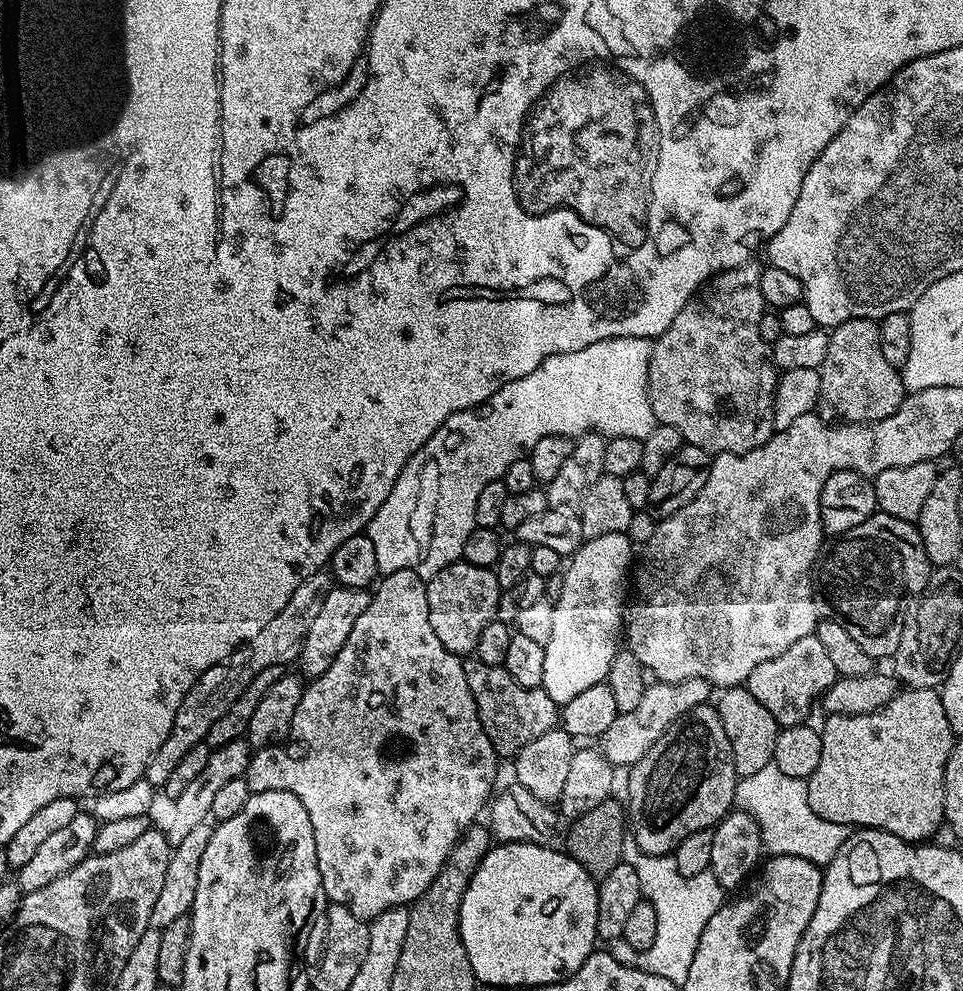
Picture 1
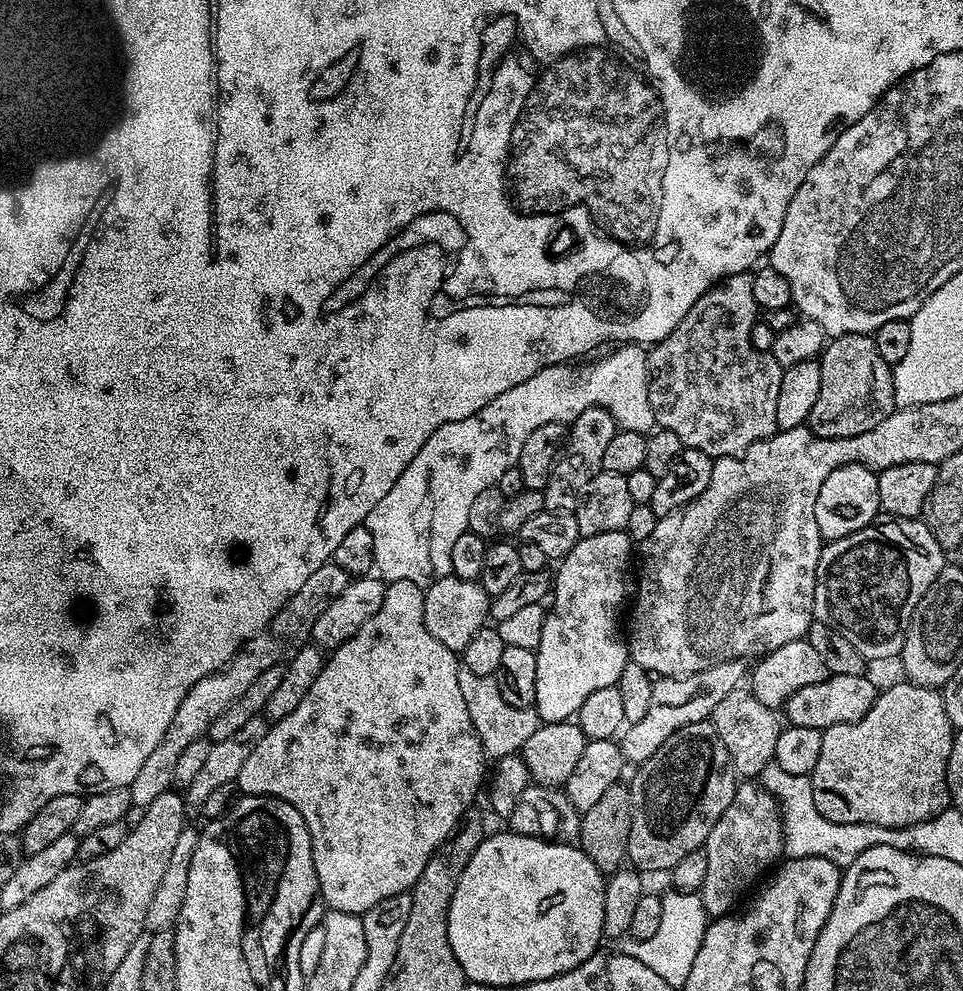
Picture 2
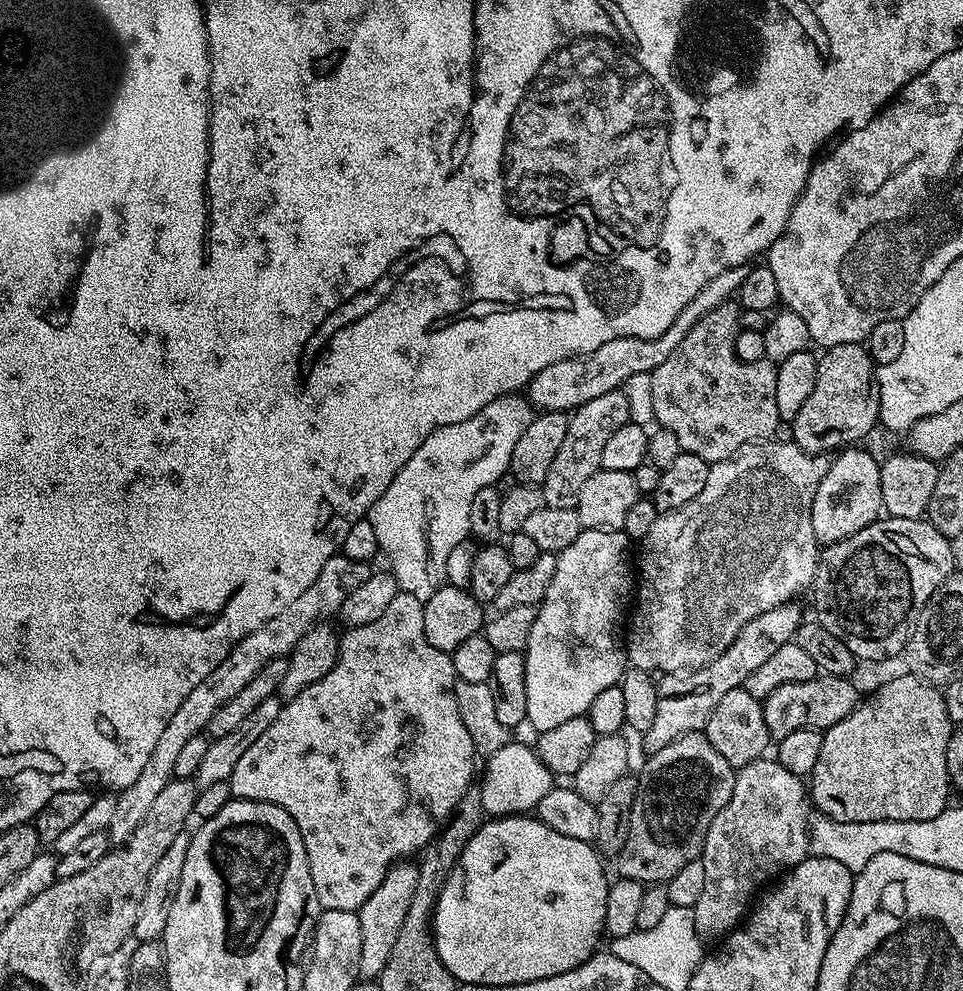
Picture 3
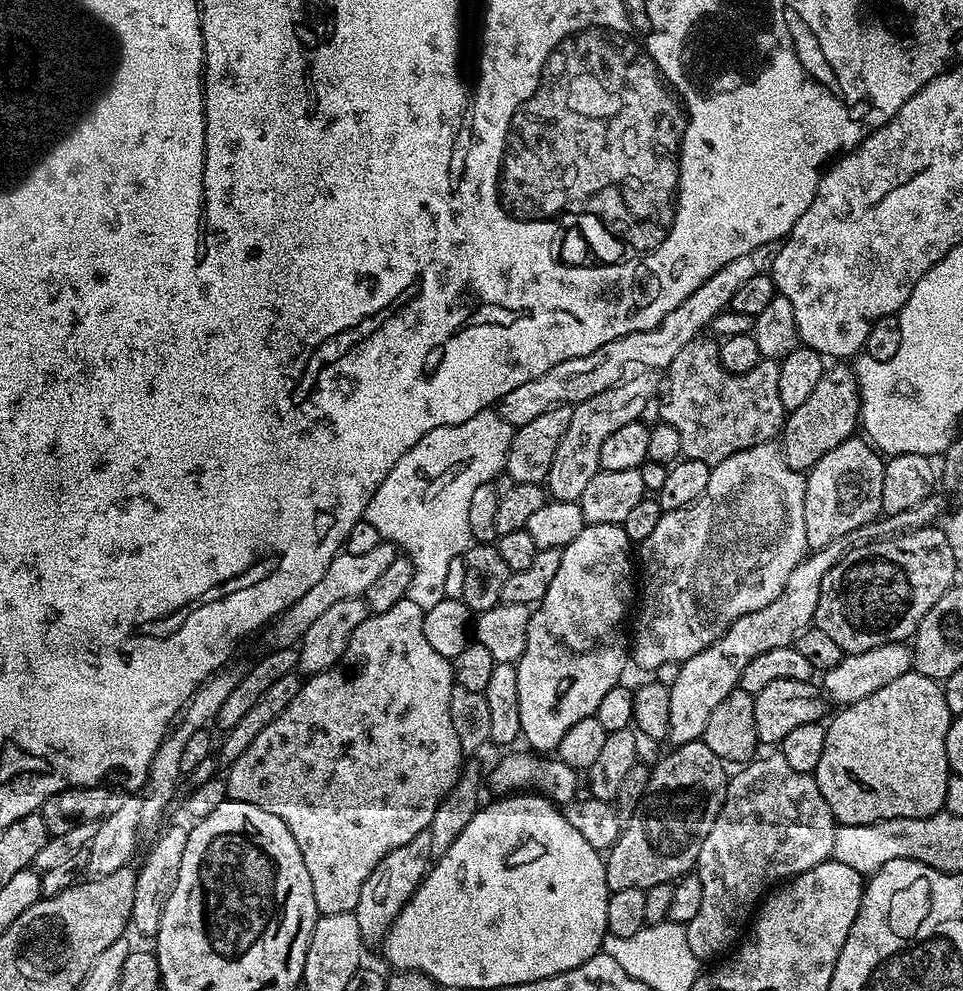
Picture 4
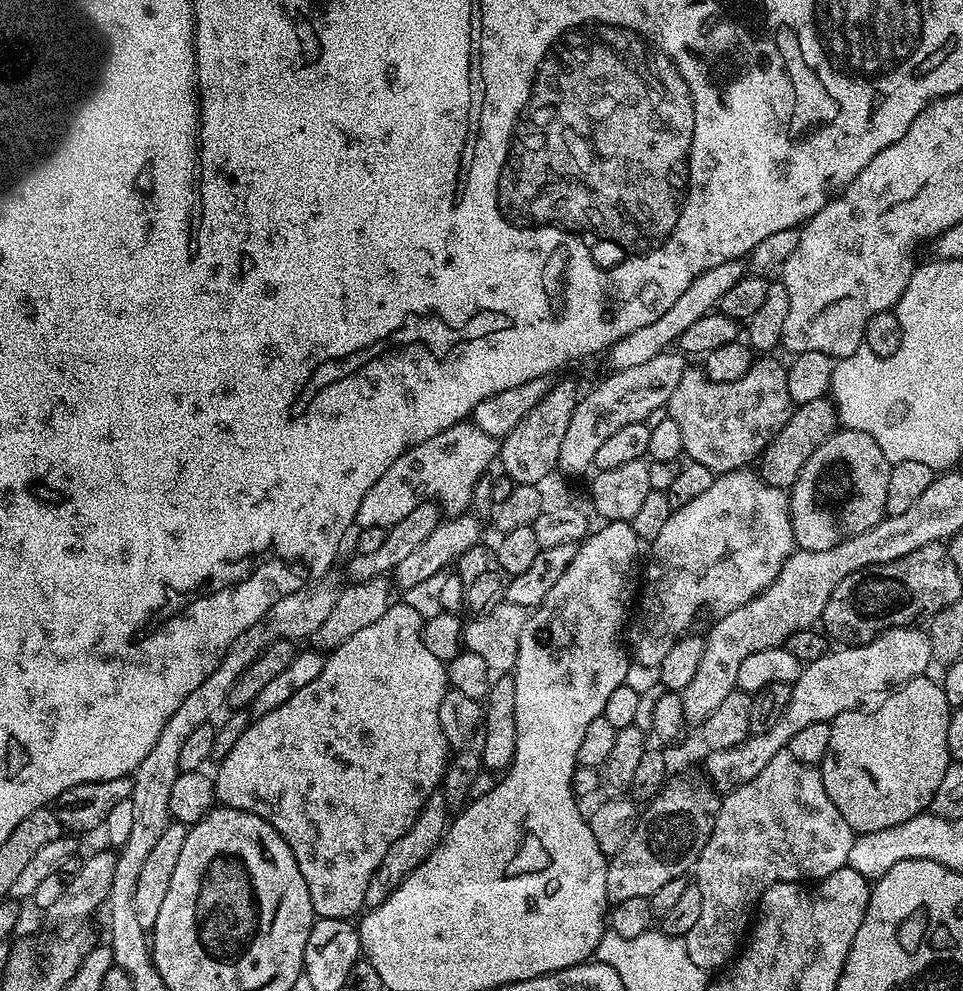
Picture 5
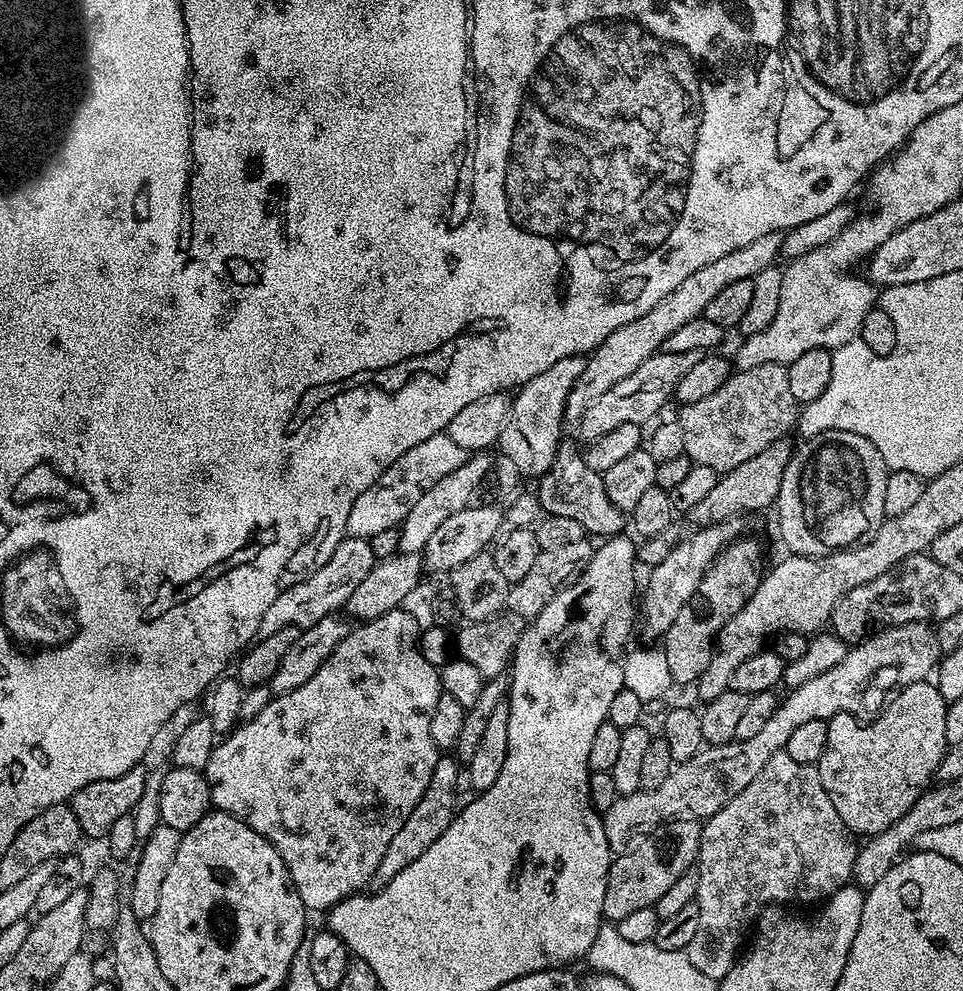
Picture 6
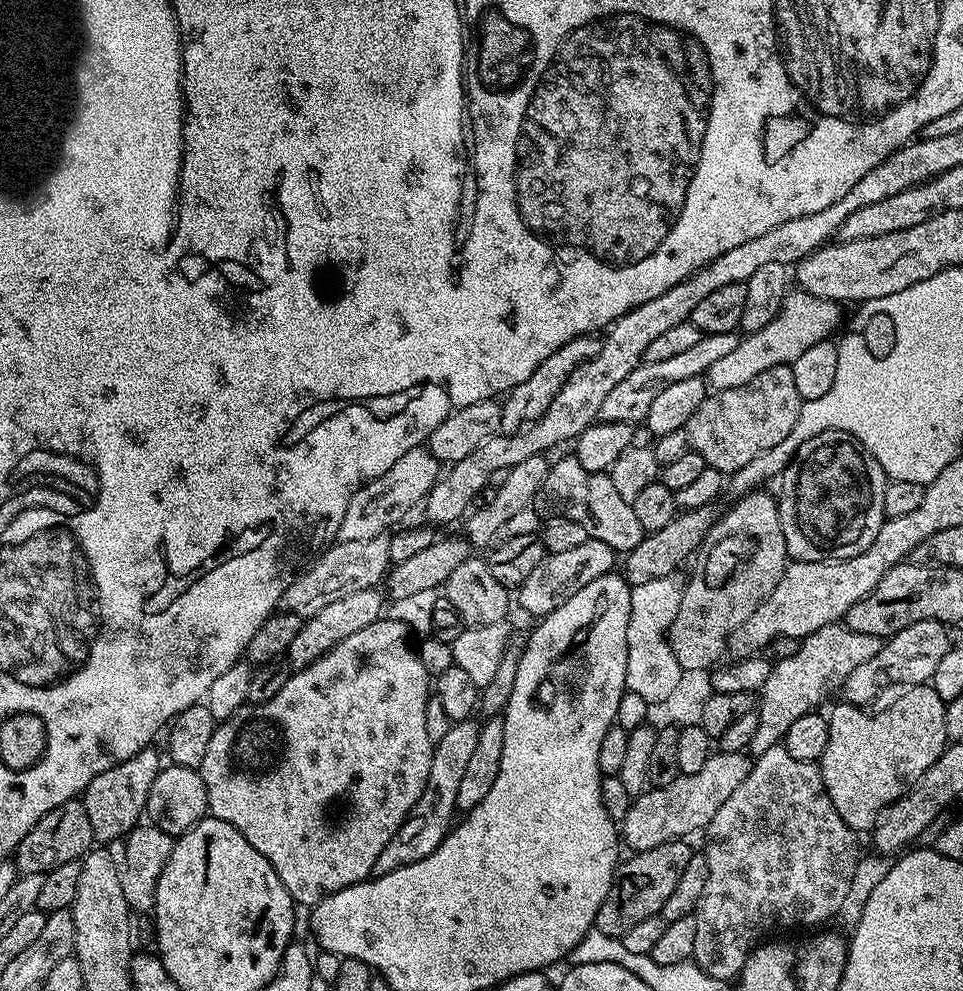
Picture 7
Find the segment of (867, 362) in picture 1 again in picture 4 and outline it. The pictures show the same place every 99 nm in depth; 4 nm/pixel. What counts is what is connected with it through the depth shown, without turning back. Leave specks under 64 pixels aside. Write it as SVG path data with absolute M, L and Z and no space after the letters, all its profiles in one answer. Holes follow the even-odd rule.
M829 367L822 374L822 378L818 378L818 386L814 386L810 398L806 398L806 402L802 402L802 406L798 406L793 412L787 413L782 429L782 451L786 462L796 472L807 473L808 469L813 468L818 462L818 458L822 458L822 454L830 454L834 446L842 446L842 442L853 439L857 435L859 424L860 387L856 381L855 371L851 367Z

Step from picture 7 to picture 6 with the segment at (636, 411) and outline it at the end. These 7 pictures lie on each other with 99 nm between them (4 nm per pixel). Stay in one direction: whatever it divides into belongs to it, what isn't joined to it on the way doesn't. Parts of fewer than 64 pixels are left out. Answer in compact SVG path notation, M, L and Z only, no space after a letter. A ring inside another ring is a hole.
M661 350L655 352L650 358L646 358L646 362L642 362L642 366L638 366L638 370L634 370L634 374L629 374L628 377L622 378L622 382L610 386L610 390L606 390L606 394L602 394L602 398L591 403L586 414L582 414L582 418L578 422L581 441L591 442L603 438L604 435L610 434L610 430L614 430L618 426L627 424L644 426L647 425L647 420L655 421L661 415L659 412L663 410L664 403L675 397L676 387L701 358L699 351L668 351Z

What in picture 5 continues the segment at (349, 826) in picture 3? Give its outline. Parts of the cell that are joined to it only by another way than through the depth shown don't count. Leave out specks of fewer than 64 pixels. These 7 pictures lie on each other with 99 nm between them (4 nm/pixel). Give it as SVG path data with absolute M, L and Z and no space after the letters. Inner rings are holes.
M403 602L389 603L382 618L376 619L371 626L358 630L358 634L346 638L342 646L327 653L322 674L318 674L314 682L302 686L294 695L286 698L286 702L282 702L278 710L270 710L270 714L255 717L254 722L249 723L242 734L242 738L234 742L234 750L230 750L230 754L226 754L226 758L219 761L217 768L220 769L214 772L216 799L223 807L237 808L262 818L270 826L274 826L274 830L278 830L281 838L288 843L298 862L298 870L302 870L302 878L306 878L306 890L310 890L313 913L321 920L326 918L352 920L355 912L359 913L365 907L366 886L370 886L370 878L374 870L378 870L386 850L394 842L398 842L398 838L402 838L406 830L410 830L410 826L418 818L428 799L439 789L444 778L444 768L450 759L450 749L442 734L442 726L438 722L438 706L450 685L445 661L434 658L434 654L426 650L424 622L418 610L414 610L414 606Z

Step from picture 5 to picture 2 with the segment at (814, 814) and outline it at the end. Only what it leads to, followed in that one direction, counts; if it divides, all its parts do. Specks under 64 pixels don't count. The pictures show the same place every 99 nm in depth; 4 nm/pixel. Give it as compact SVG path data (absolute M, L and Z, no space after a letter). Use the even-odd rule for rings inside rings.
M737 783L726 814L714 822L714 830L710 830L702 850L706 854L706 882L698 894L709 917L729 915L743 898L744 891L785 855L784 819L780 816L779 799L763 783Z

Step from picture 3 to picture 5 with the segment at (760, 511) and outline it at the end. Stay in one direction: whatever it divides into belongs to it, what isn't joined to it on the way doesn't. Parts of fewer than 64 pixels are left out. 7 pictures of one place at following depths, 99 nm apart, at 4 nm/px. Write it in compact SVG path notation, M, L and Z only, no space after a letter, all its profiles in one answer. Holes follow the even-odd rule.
M739 468L737 472L721 472L703 494L694 498L694 502L686 502L686 506L673 511L658 538L650 542L650 548L652 561L644 576L640 609L627 625L626 640L635 663L659 666L670 646L693 631L692 623L699 618L700 612L711 618L730 614L730 610L738 610L738 606L765 592L774 578L778 578L786 558L794 551L789 493L767 484L756 470Z

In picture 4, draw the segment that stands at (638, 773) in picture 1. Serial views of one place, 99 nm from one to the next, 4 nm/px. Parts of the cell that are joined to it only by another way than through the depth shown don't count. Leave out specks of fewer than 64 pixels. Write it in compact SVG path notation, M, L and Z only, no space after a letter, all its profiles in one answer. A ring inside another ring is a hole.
M703 739L675 745L668 751L672 752L666 753L656 765L651 765L644 797L640 799L636 811L627 817L616 843L607 849L604 869L609 893L631 888L646 890L650 886L672 884L680 877L689 875L695 869L698 850L702 850L702 842L706 842L710 826L714 826L714 818L718 818L722 810L730 772L718 754L714 754Z

